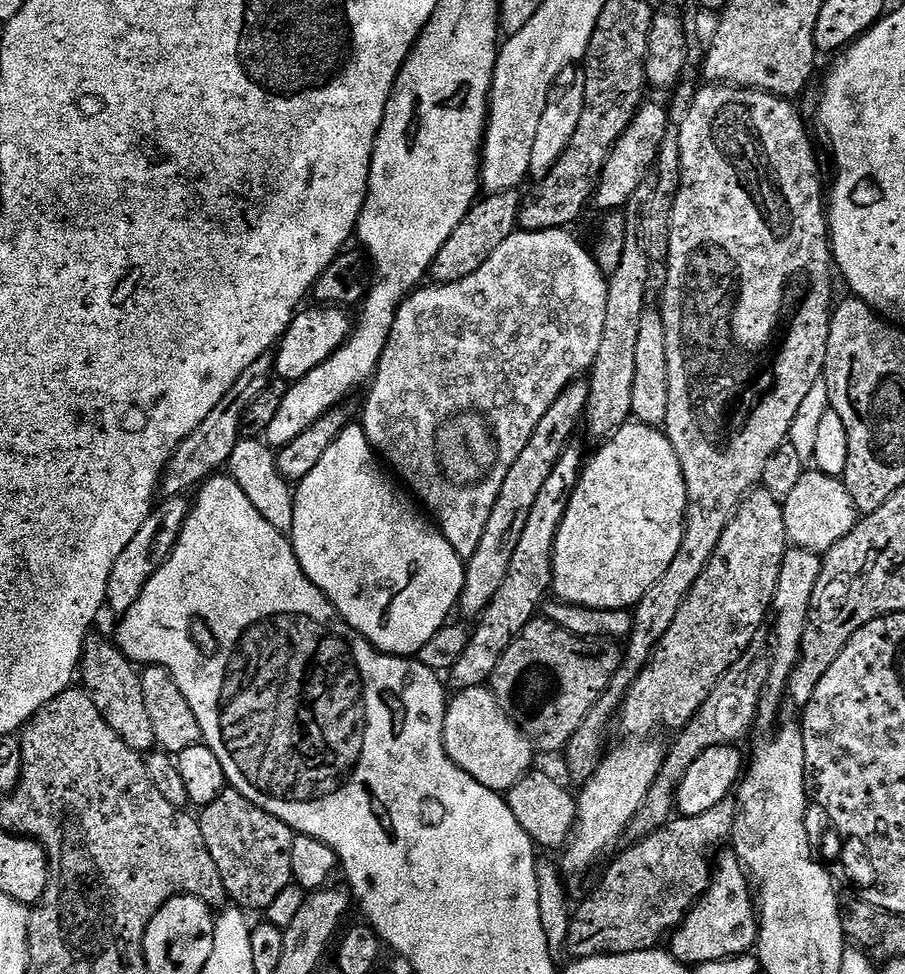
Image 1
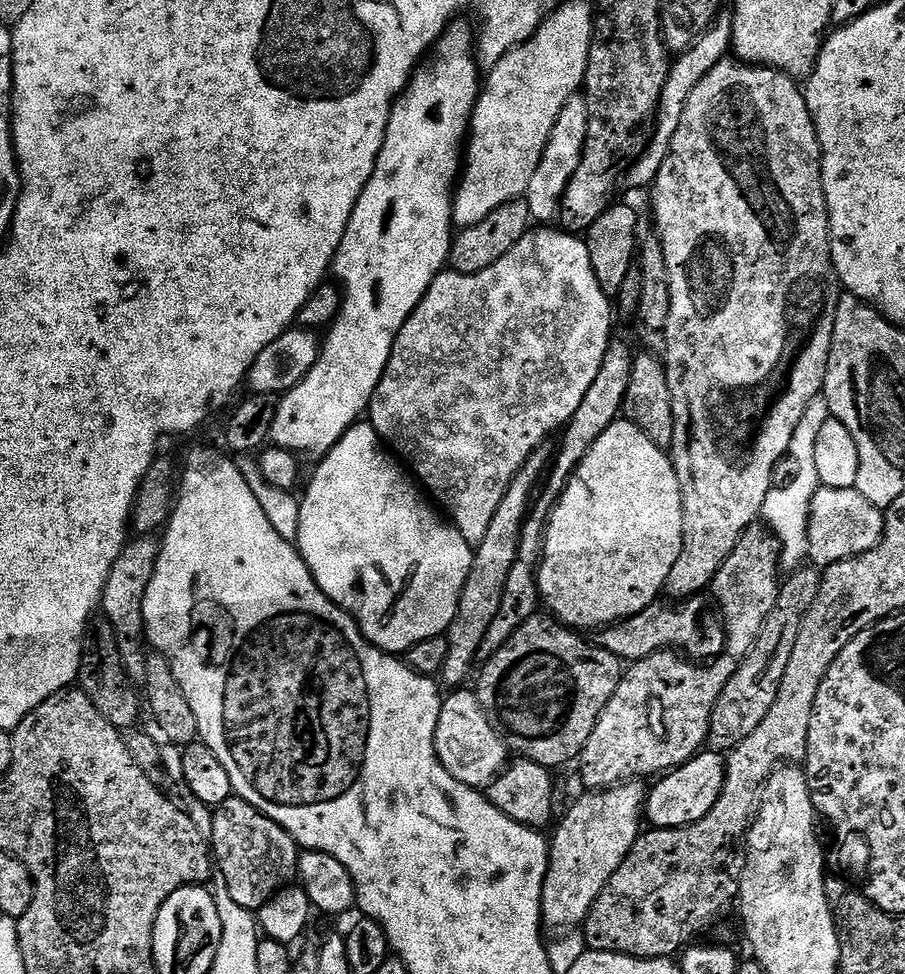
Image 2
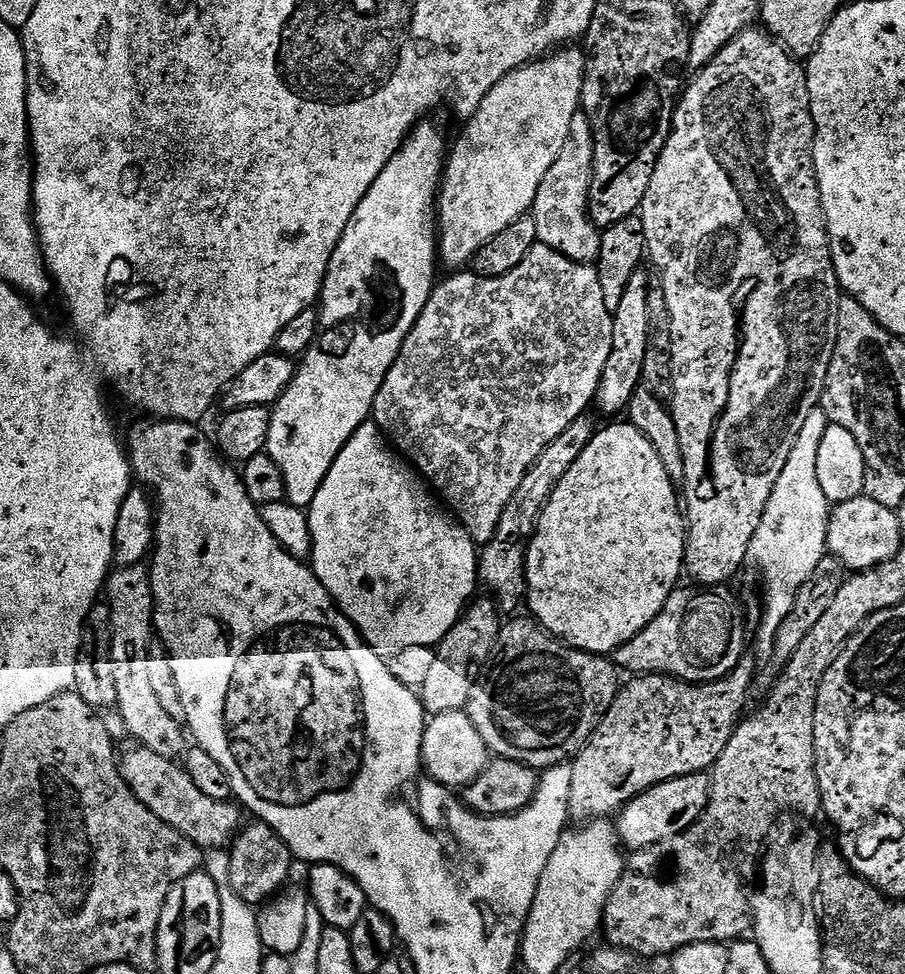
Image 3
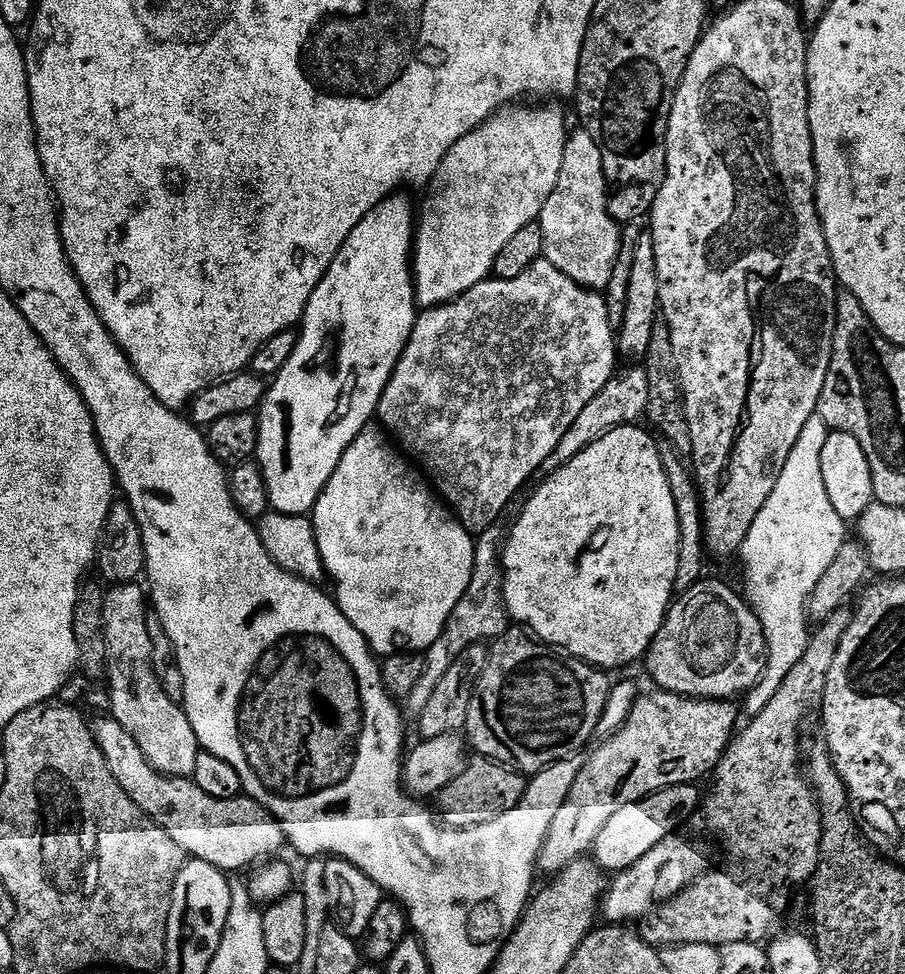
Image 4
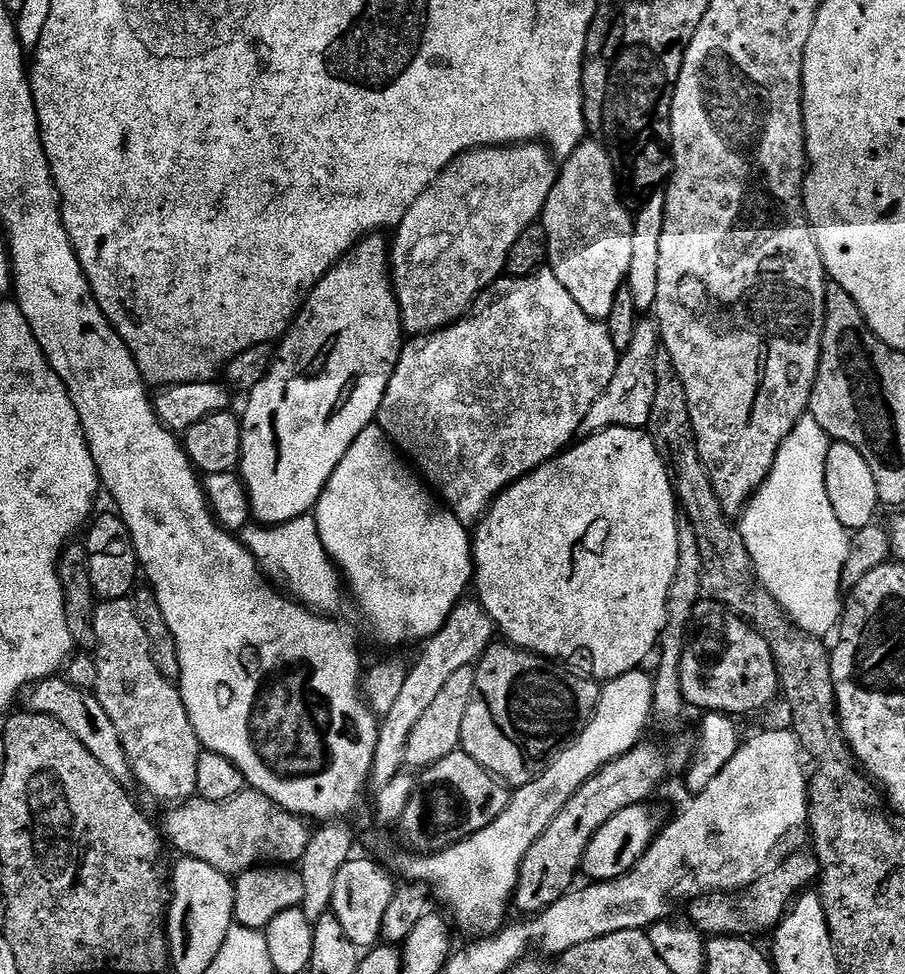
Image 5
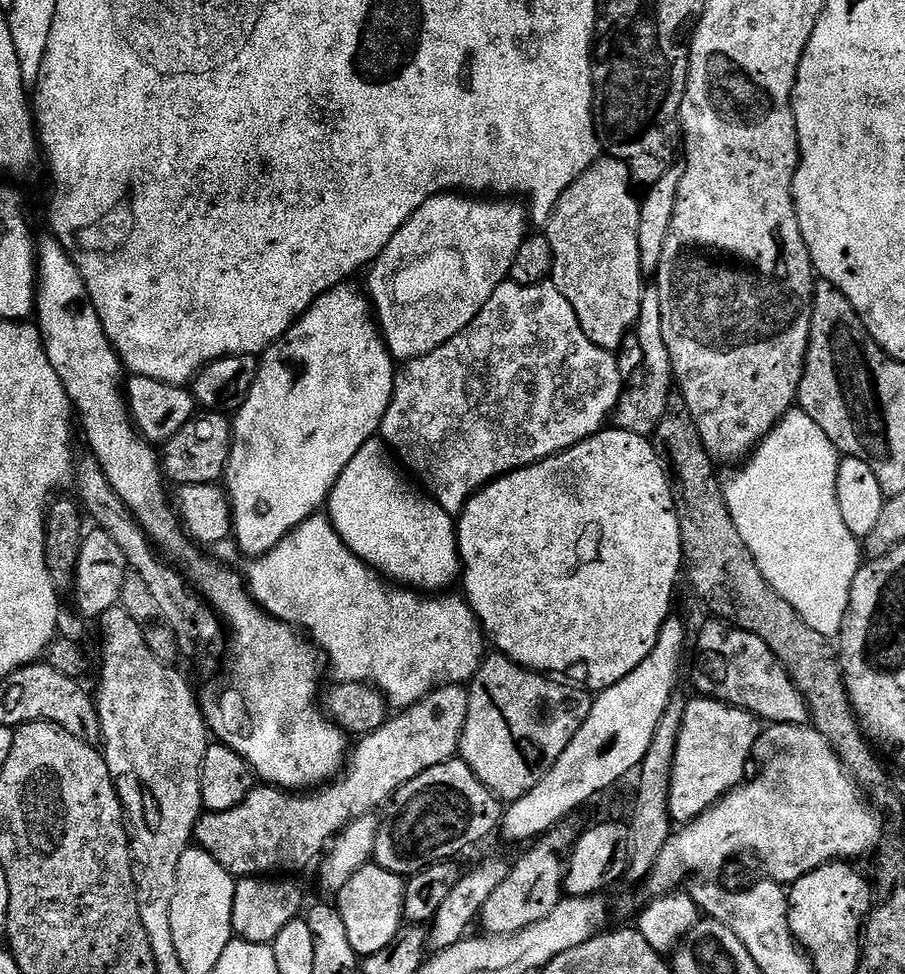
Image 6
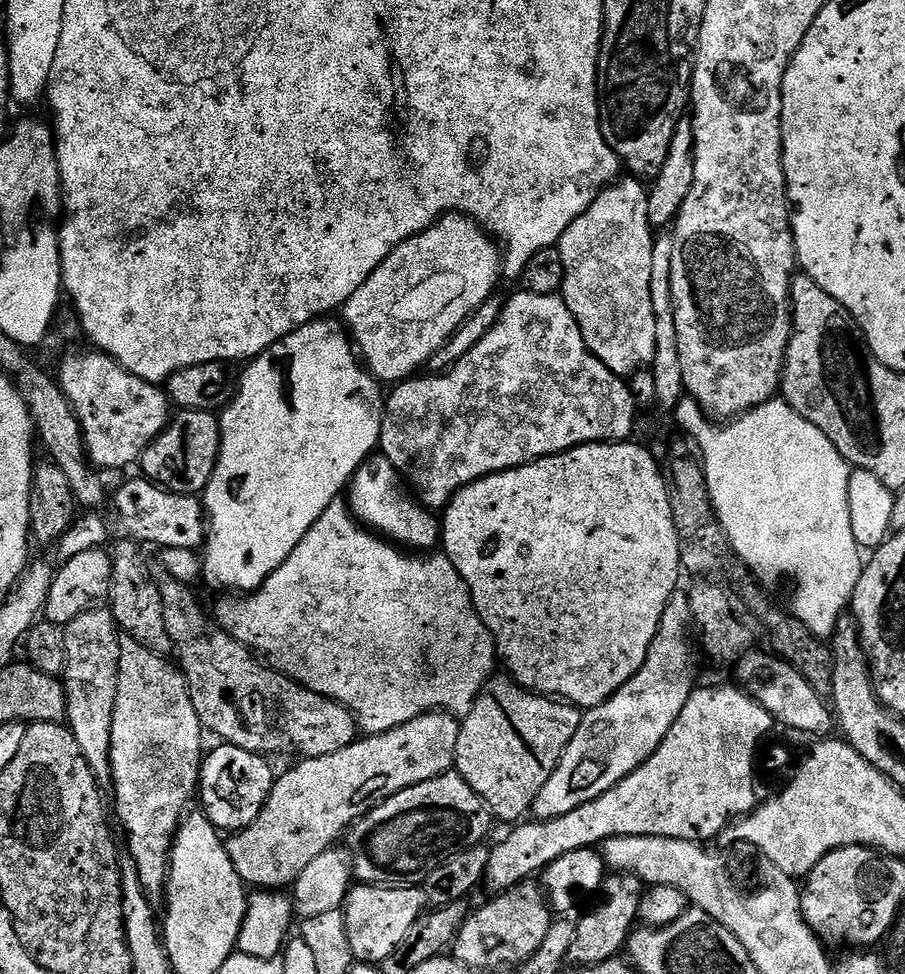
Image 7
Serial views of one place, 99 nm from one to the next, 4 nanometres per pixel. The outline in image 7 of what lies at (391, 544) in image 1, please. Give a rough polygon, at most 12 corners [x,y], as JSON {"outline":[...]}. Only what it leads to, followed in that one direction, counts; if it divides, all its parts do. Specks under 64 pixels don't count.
{"outline":[[382,454],[346,492],[365,528],[408,550],[432,550],[442,524]]}

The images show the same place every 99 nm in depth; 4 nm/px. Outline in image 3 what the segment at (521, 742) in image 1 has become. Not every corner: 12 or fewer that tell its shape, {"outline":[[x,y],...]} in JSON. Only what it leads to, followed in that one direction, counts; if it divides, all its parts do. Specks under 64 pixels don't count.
{"outline":[[467,711],[431,717],[422,760],[429,776],[463,789],[490,753]]}

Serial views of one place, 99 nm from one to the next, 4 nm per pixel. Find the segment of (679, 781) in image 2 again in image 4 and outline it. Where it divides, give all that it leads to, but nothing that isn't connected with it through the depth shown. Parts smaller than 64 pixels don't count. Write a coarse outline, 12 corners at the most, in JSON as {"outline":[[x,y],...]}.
{"outline":[[696,784],[622,806],[602,826],[594,859],[605,873],[646,858],[697,815]]}

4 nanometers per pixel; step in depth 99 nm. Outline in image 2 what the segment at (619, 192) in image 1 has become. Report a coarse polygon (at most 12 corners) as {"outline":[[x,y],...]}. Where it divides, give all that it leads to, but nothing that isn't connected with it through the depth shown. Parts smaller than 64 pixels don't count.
{"outline":[[717,15],[671,61],[648,145],[626,173],[651,189],[694,86],[729,55],[732,18]]}

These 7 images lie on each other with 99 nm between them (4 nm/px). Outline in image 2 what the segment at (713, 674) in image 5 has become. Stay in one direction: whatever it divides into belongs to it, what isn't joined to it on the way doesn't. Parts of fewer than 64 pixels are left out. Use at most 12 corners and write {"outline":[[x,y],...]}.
{"outline":[[703,595],[597,631],[621,662],[679,650],[724,654],[724,621]]}

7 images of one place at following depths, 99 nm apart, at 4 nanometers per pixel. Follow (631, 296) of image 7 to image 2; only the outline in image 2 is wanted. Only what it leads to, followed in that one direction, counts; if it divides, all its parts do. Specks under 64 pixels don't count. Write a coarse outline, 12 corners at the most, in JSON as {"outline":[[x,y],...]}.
{"outline":[[568,99],[530,178],[533,221],[555,221],[582,162],[588,103]]}

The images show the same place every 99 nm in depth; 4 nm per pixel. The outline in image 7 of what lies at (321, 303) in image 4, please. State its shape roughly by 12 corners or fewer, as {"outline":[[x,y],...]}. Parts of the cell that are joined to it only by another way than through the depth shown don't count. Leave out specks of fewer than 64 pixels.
{"outline":[[312,320],[239,373],[202,580],[251,594],[377,451],[385,393]]}

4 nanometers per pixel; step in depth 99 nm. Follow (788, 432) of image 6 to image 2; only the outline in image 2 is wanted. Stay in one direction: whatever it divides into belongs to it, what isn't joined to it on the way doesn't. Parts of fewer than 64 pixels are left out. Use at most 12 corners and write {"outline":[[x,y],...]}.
{"outline":[[815,396],[788,456],[792,480],[766,494],[762,520],[780,566],[808,560],[808,515],[822,486],[814,446],[829,418]]}

